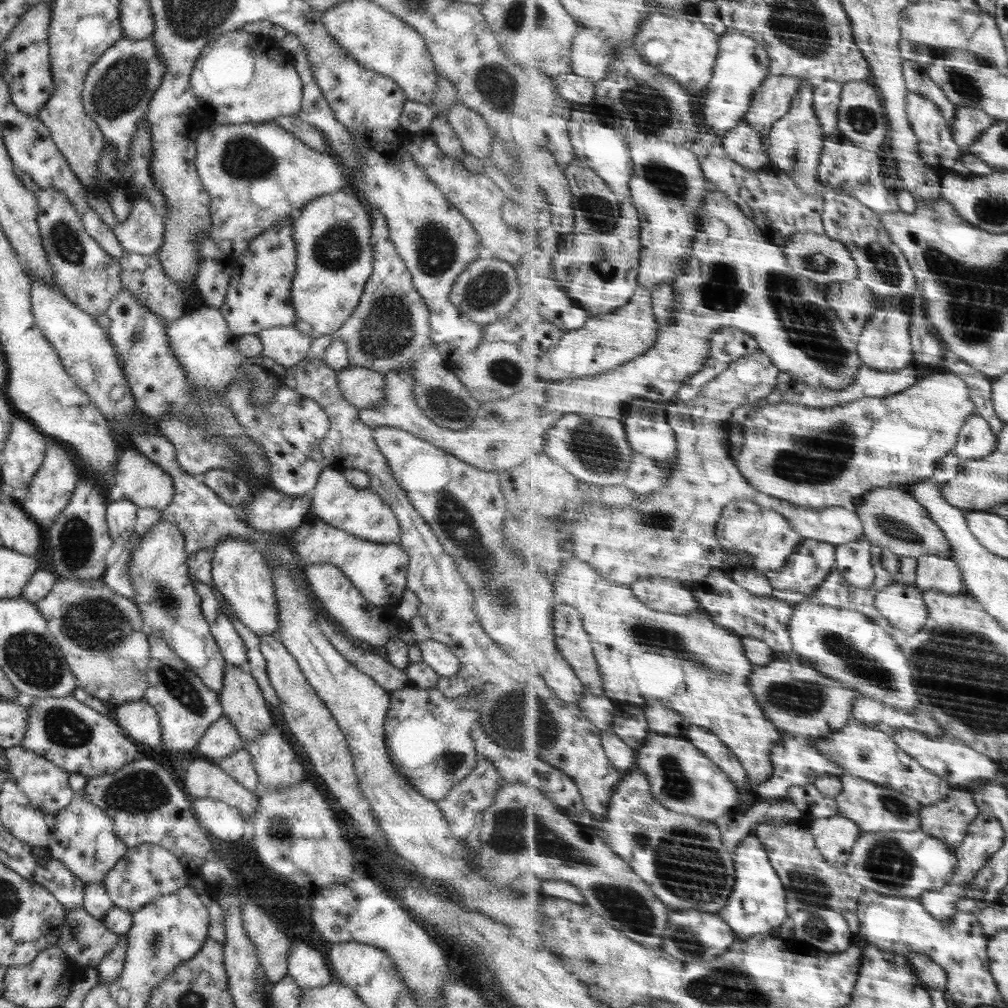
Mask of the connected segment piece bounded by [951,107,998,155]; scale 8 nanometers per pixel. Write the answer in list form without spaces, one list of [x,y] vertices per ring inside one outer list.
[[[959,107],[954,122],[951,124],[956,142],[963,148],[964,155],[970,153],[970,147],[977,141],[998,119],[985,110],[972,107]]]

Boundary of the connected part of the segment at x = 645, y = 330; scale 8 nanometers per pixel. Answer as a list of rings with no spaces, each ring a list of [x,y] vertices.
[[[640,284],[634,300],[624,308],[608,314],[608,318],[590,318],[584,328],[567,331],[562,342],[552,352],[548,351],[540,356],[542,382],[549,384],[552,380],[564,381],[566,378],[600,376],[616,371],[620,366],[652,350],[657,345],[661,329],[652,294],[650,288],[644,288]]]

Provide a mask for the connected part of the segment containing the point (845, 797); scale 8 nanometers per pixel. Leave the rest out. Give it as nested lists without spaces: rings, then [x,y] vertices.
[[[845,774],[843,776],[844,790],[835,799],[840,805],[841,814],[855,820],[863,832],[878,832],[882,830],[916,832],[922,829],[922,811],[925,804],[915,798],[906,796],[903,792],[890,786]]]

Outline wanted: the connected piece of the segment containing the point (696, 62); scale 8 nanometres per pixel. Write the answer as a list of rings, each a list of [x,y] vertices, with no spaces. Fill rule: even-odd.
[[[657,12],[644,20],[644,26],[635,38],[635,47],[645,60],[661,68],[690,93],[702,92],[709,88],[715,78],[716,65],[722,51],[722,36],[710,30],[694,12],[670,16]]]

